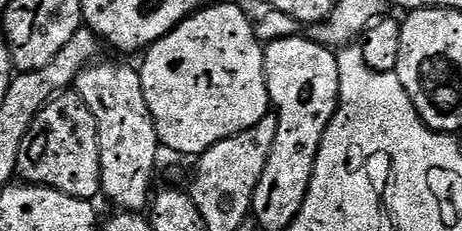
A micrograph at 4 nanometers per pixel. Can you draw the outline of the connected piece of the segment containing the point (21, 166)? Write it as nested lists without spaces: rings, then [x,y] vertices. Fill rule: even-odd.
[[[67,91],[53,97],[36,116],[28,127],[28,135],[20,143],[17,176],[23,182],[32,185],[47,185],[50,189],[64,191],[73,197],[94,199],[99,196],[100,183],[100,143],[98,142],[98,128],[92,111],[84,103],[84,99],[77,92]]]

